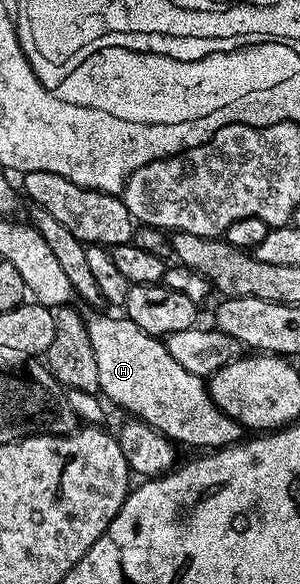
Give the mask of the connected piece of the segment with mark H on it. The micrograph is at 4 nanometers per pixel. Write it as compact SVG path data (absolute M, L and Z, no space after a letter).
M100 312L89 313L86 323L98 364L99 393L109 403L121 406L128 416L144 422L181 447L208 446L204 448L209 451L222 450L245 437L245 427L216 407L208 395L205 379L186 372L157 335L147 334L127 316L107 318L96 313Z

